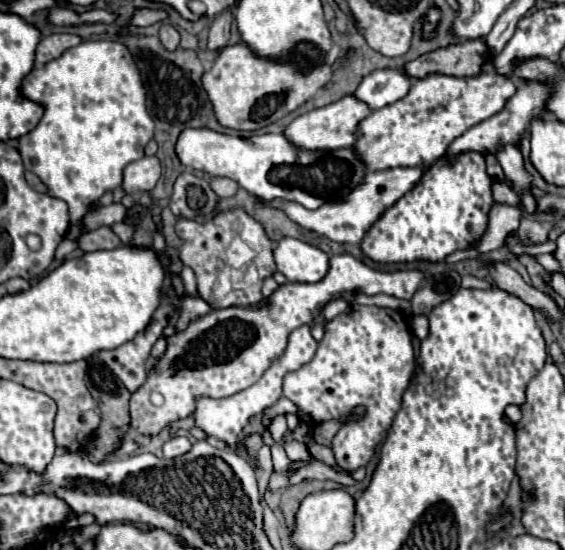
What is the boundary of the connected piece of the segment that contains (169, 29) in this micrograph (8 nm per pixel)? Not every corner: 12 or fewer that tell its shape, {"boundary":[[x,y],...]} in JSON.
{"boundary":[[168,23],[160,27],[158,37],[170,51],[180,45],[180,35]]}

